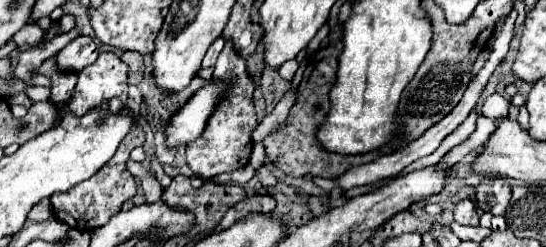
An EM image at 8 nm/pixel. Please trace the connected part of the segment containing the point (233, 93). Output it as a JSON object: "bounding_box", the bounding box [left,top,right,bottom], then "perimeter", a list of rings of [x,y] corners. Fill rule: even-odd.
{"bounding_box":[186,43,258,181],"perimeter":[[[226,43],[226,47],[222,49],[222,53],[214,65],[212,79],[222,79],[222,81],[230,79],[234,85],[226,91],[226,95],[222,95],[222,99],[214,107],[214,113],[206,121],[204,133],[196,141],[186,145],[188,167],[194,171],[194,175],[202,177],[204,181],[212,179],[220,173],[230,173],[230,171],[244,167],[248,163],[250,151],[252,151],[250,135],[258,127],[256,111],[252,105],[254,83],[252,83],[250,75],[246,73],[246,61],[238,53],[234,53],[234,47],[230,47],[230,43]]]}

